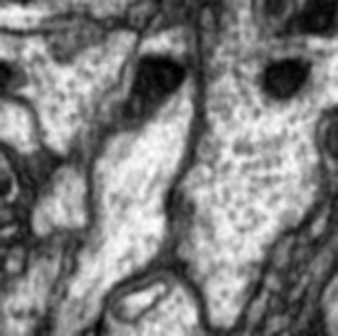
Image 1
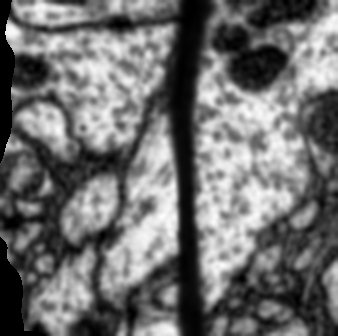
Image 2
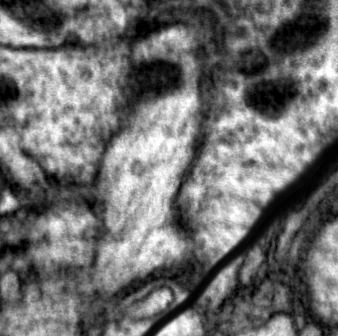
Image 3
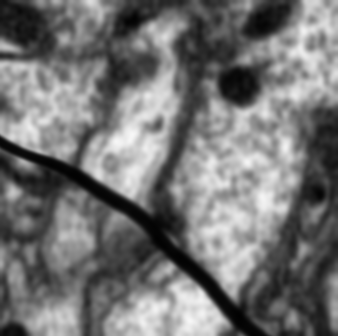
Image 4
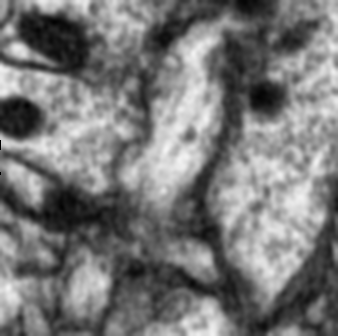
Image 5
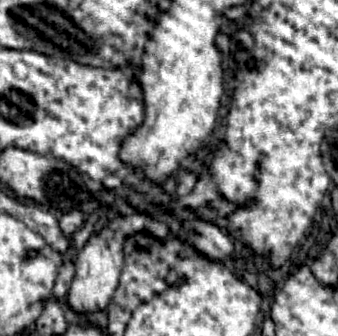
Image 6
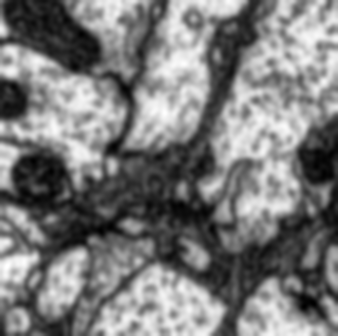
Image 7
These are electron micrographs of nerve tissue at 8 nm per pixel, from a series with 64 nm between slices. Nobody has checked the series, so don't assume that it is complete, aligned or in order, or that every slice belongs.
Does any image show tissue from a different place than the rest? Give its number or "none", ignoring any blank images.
none

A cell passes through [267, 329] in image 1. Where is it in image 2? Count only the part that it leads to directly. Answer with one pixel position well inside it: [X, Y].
[270, 307]

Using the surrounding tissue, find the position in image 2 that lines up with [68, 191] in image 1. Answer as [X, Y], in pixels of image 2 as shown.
[98, 184]

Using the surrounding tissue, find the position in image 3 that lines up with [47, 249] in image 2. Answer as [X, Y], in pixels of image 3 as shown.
[11, 265]

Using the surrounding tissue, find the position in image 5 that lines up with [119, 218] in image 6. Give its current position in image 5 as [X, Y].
[116, 240]

